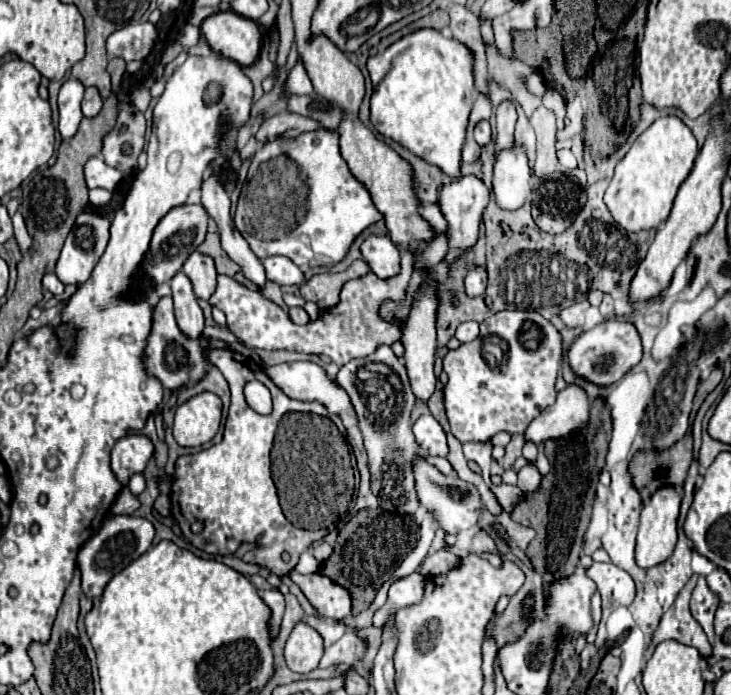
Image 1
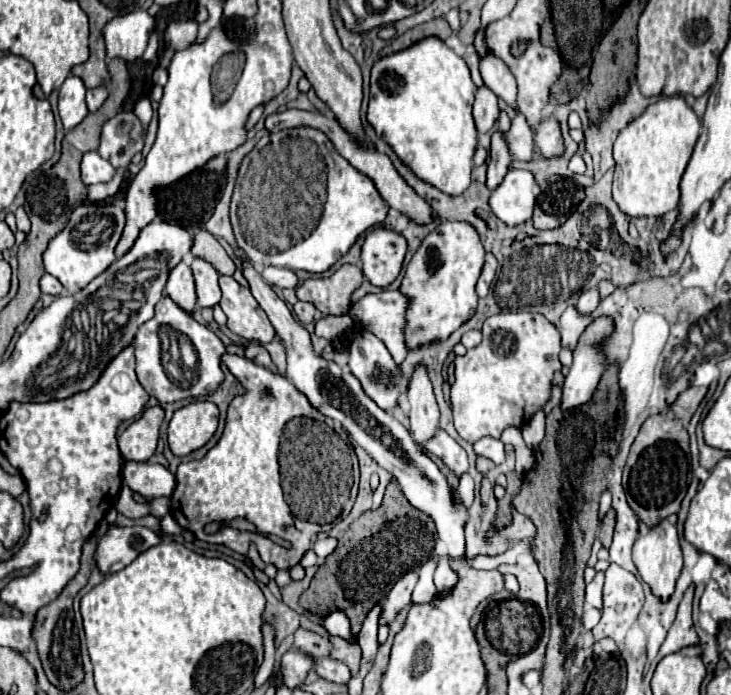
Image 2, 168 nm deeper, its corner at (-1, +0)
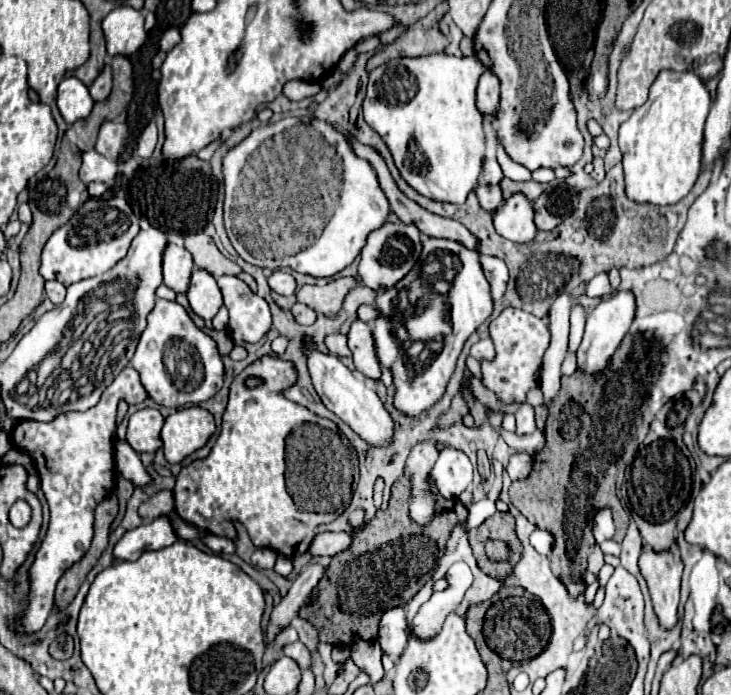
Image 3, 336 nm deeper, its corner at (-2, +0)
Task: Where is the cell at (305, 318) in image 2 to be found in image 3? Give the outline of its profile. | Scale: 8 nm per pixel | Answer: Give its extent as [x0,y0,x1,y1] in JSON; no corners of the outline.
[292,302,316,326]

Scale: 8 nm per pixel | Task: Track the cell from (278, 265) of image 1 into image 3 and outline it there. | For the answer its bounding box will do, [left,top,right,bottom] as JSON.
[268,270,296,296]

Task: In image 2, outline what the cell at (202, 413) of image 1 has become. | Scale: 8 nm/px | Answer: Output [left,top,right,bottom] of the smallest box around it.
[167,400,219,456]

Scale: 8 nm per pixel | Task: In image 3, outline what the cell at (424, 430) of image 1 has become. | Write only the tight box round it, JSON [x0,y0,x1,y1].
[432,446,472,498]

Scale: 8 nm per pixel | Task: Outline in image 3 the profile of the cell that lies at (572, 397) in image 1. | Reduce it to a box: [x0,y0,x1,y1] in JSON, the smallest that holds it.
[576,292,636,376]

